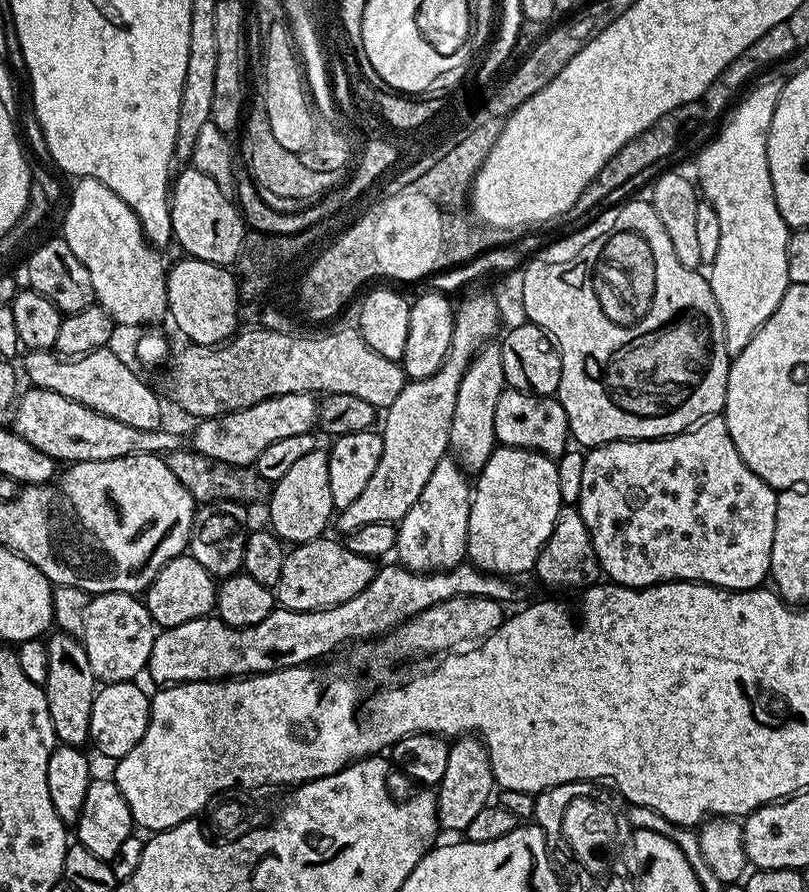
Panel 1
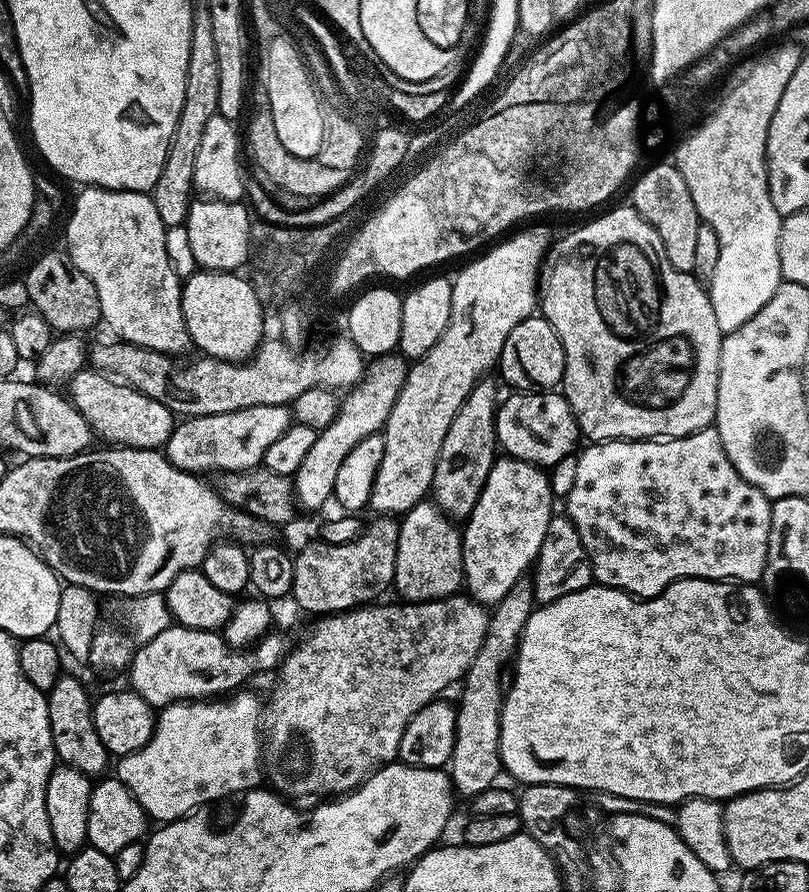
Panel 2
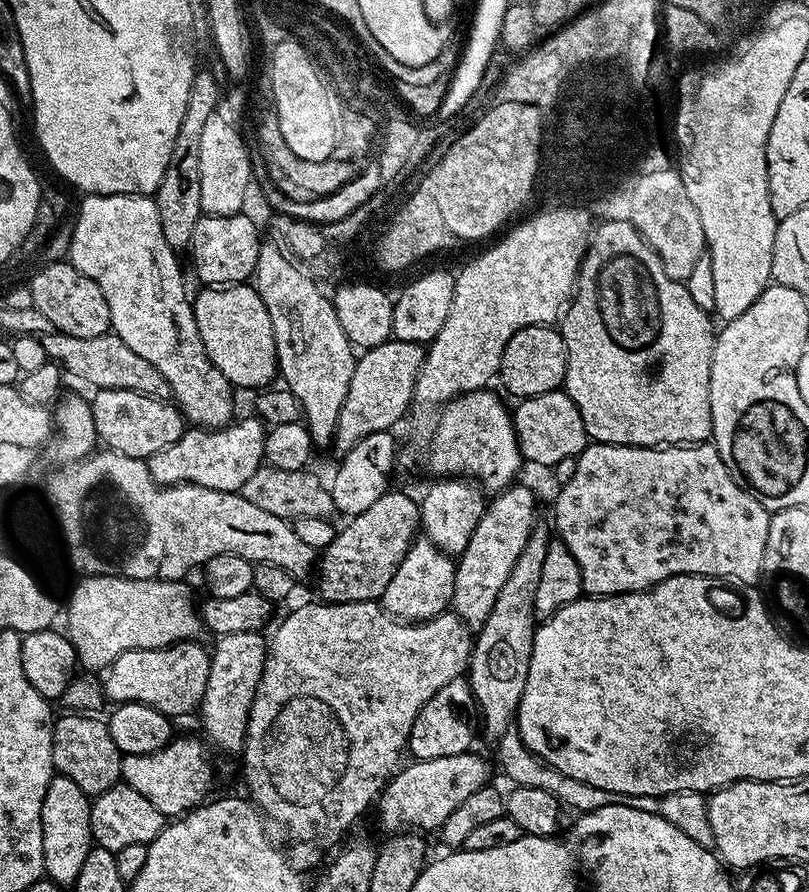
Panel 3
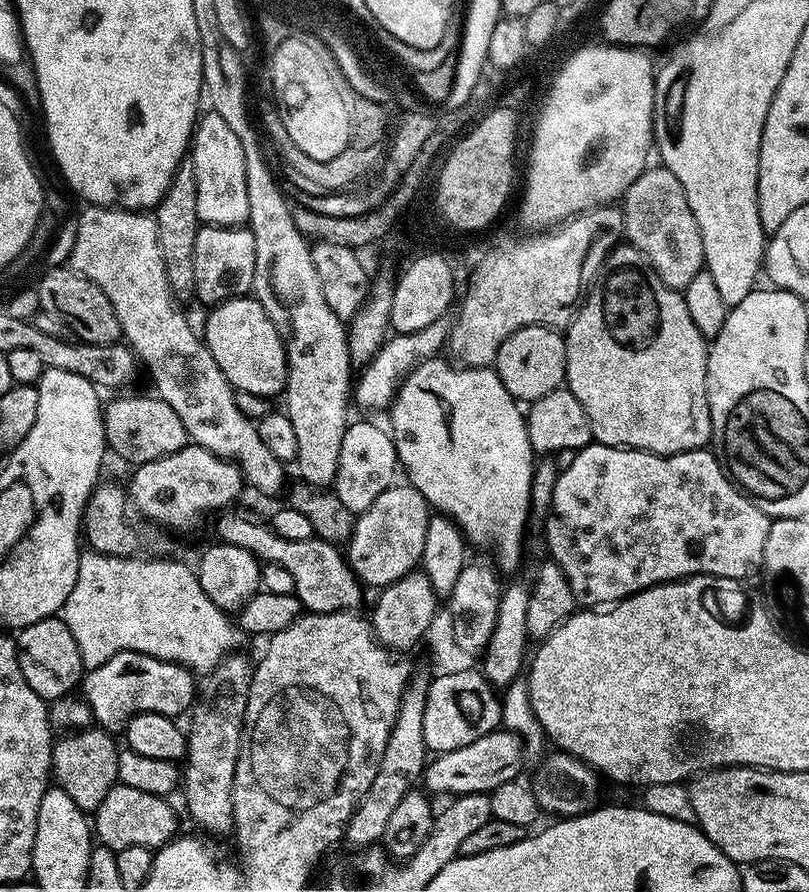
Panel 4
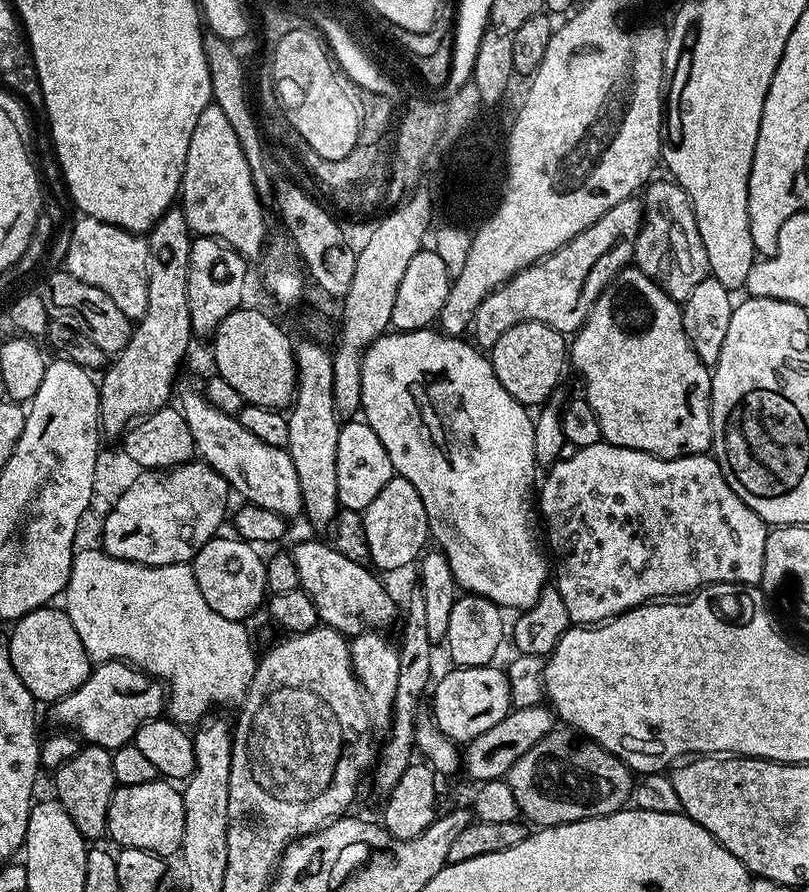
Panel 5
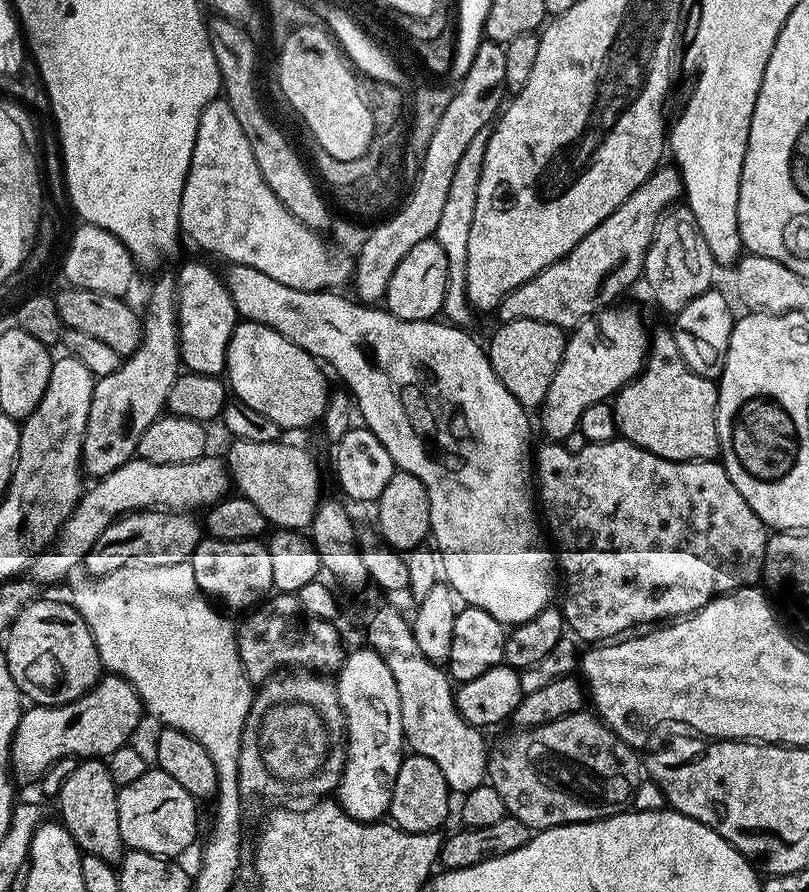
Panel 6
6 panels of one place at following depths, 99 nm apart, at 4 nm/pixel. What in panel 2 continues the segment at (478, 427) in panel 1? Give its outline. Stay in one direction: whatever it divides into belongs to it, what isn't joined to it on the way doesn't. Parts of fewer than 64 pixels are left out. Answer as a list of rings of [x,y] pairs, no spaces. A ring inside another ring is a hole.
[[[482,379],[470,390],[458,414],[454,414],[454,422],[450,422],[450,430],[446,430],[446,438],[442,438],[442,450],[434,466],[431,499],[456,522],[467,521],[482,494],[482,486],[486,486],[486,478],[490,474],[492,465],[498,459],[496,443],[498,396],[496,400],[497,381],[493,380]]]

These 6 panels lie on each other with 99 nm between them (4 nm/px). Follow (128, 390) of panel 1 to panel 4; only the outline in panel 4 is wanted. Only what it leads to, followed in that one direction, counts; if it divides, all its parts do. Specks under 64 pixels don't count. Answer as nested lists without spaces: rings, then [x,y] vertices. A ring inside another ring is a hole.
[[[120,394],[117,400],[112,400],[103,405],[102,411],[104,413],[104,442],[105,445],[110,449],[116,456],[121,456],[126,463],[132,464],[131,466],[139,466],[146,462],[154,462],[158,458],[166,458],[166,454],[174,454],[174,450],[182,450],[190,442],[188,435],[186,434],[186,426],[182,426],[182,418],[178,418],[178,414],[174,414],[174,410],[170,406],[166,406],[166,402],[162,402],[159,396],[155,394],[149,394],[149,396],[124,396],[128,394]]]

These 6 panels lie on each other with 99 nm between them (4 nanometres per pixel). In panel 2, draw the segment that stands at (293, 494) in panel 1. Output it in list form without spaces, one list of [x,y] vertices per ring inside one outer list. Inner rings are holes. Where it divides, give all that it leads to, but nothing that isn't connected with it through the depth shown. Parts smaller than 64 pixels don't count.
[[[399,354],[375,357],[365,367],[364,378],[347,389],[334,422],[316,433],[314,446],[310,446],[302,466],[298,466],[296,471],[294,491],[301,509],[320,508],[327,500],[333,499],[334,478],[338,478],[338,469],[346,454],[350,454],[350,450],[354,450],[362,438],[383,433],[384,423],[390,418],[390,410],[394,410],[394,402],[406,382],[409,367],[409,361]]]

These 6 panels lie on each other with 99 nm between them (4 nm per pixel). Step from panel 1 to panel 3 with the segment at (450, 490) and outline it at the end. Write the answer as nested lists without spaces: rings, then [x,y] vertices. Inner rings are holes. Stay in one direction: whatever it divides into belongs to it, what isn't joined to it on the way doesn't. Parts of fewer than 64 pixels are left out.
[[[417,538],[413,540],[406,558],[402,558],[402,566],[394,570],[390,586],[386,586],[382,597],[384,608],[396,619],[405,622],[429,620],[447,612],[454,598],[455,573],[456,560],[453,557],[438,550],[438,546],[426,538]]]

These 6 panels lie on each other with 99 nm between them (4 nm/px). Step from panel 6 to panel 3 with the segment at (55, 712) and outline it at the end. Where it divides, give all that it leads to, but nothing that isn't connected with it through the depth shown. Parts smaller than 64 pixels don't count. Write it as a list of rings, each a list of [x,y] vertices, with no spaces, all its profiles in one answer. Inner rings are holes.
[[[182,640],[169,648],[129,648],[103,673],[104,694],[116,704],[145,704],[169,718],[195,713],[206,694],[211,661],[209,649],[196,640]]]

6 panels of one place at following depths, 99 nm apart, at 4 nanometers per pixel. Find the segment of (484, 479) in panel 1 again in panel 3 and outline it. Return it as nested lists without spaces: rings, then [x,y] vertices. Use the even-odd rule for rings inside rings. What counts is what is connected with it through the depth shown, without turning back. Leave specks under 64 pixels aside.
[[[513,486],[491,497],[466,550],[456,560],[454,598],[450,608],[470,630],[479,630],[486,618],[490,618],[494,601],[498,599],[506,578],[510,578],[510,569],[514,562],[518,562],[518,554],[522,554],[522,546],[537,519],[536,496],[528,488]]]

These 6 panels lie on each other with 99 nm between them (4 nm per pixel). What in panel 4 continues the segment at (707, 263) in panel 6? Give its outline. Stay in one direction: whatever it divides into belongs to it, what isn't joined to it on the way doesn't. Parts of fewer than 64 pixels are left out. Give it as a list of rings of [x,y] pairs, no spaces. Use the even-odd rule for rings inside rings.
[[[645,168],[643,174],[624,191],[622,211],[627,243],[633,244],[644,255],[666,286],[682,290],[690,286],[694,274],[705,271],[700,227],[690,210],[690,202],[686,202],[682,182],[678,182],[668,168]]]

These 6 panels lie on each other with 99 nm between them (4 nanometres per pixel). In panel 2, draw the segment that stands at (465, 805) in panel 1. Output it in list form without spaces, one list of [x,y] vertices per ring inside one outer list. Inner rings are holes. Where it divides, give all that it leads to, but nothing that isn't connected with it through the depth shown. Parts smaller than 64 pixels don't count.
[[[525,578],[510,586],[510,594],[502,598],[491,609],[486,638],[482,650],[464,674],[460,704],[456,708],[456,737],[452,759],[446,771],[452,777],[452,787],[465,798],[482,794],[482,790],[493,787],[502,776],[500,763],[500,711],[504,709],[506,695],[506,673],[513,667],[516,648],[524,633],[526,622],[534,611],[531,579]]]

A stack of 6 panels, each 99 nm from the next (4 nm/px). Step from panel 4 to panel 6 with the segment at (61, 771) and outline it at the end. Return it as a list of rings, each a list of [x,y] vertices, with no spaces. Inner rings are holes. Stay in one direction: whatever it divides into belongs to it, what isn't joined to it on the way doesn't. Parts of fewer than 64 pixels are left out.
[[[84,758],[77,763],[74,774],[70,774],[66,782],[62,782],[58,797],[59,819],[74,838],[81,853],[102,858],[113,866],[119,865],[126,851],[122,842],[122,830],[118,830],[117,791],[114,778],[110,778],[107,763],[100,758]]]

